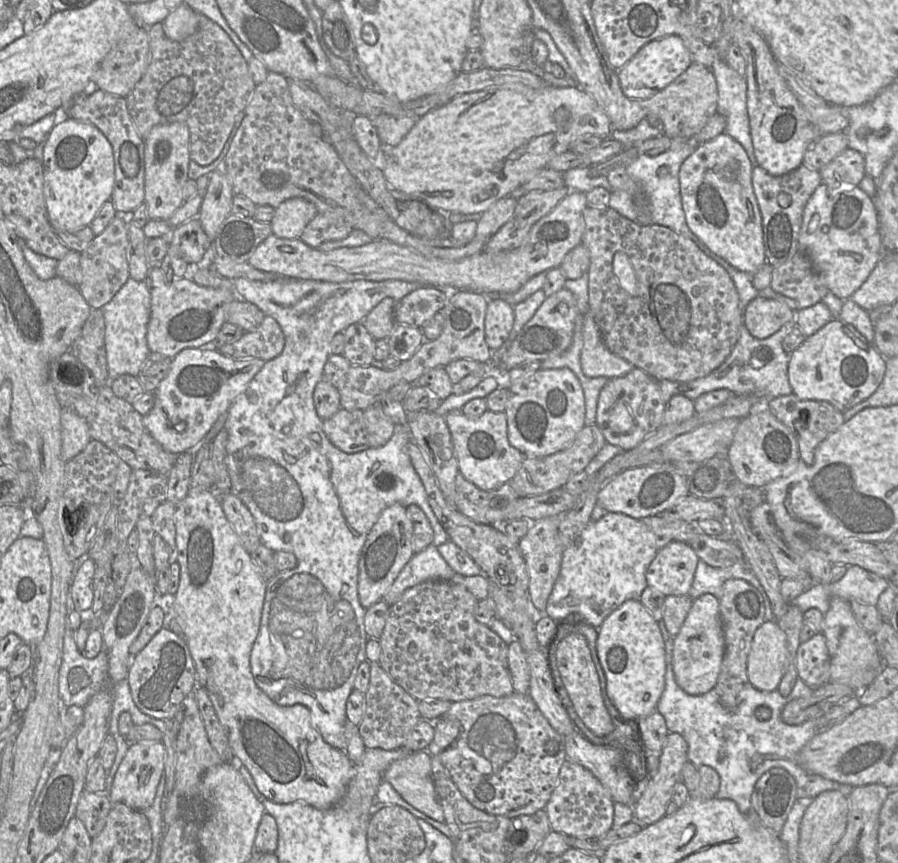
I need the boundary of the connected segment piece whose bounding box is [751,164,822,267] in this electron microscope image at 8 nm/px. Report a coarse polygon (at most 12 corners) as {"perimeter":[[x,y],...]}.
{"perimeter":[[803,164],[753,167],[766,262],[799,252],[804,207],[822,183]]}

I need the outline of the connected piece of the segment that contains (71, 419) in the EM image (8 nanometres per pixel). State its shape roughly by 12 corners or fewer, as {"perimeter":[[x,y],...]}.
{"perimeter":[[61,414],[62,458],[68,462],[93,439],[84,418]]}

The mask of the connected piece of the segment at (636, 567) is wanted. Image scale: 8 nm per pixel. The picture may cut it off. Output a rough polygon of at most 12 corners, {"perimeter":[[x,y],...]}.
{"perimeter":[[611,512],[563,552],[544,614],[598,629],[639,600],[658,550]]}

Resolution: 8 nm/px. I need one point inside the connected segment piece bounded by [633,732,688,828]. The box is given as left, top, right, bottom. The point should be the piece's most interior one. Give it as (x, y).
(650, 805)

